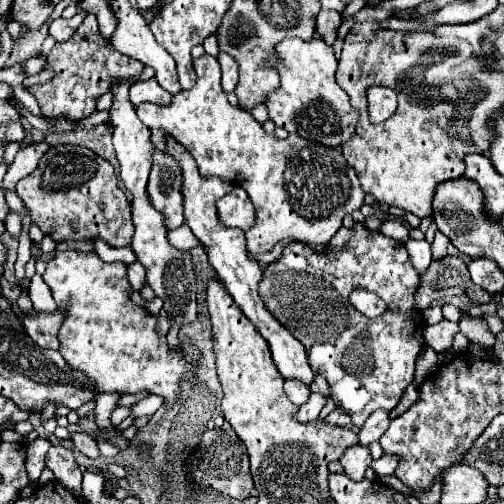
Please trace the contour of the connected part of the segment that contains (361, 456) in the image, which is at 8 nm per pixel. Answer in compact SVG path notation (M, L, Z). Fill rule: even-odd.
M351 446L351 448L347 448L347 452L343 454L343 458L339 462L345 468L345 474L349 474L353 480L363 480L365 470L373 462L373 458L369 454L369 448Z

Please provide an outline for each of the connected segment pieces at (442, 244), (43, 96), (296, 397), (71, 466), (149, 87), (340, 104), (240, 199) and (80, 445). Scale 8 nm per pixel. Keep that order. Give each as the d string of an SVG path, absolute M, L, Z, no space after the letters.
M439 230L435 232L435 240L433 240L431 244L433 260L439 260L439 258L445 258L445 256L447 256L447 246L449 246L449 240L445 240L445 238L437 240L437 234L441 234L441 232L439 232Z
M87 14L75 34L61 44L55 44L47 56L45 70L53 70L55 76L43 84L29 86L29 92L37 98L41 116L45 118L69 118L81 120L95 112L97 100L109 92L113 80L129 80L145 70L139 60L129 60L129 56L117 52L109 40L105 40L97 28L97 18Z
M285 380L285 394L289 396L289 400L291 400L295 406L301 406L301 404L309 398L311 390L309 390L305 384L297 382L297 380Z
M51 446L51 450L47 452L47 468L55 474L55 478L69 488L71 492L75 492L79 498L83 498L81 494L81 478L83 472L75 462L75 454L63 446Z
M155 78L151 80L141 80L137 84L131 84L129 90L129 100L133 100L133 104L141 104L141 102L153 102L153 104L161 104L167 106L171 102L171 94L165 92Z
M285 38L277 44L275 52L283 58L279 64L281 86L267 96L267 110L271 120L287 132L297 132L307 140L315 140L327 146L339 146L351 140L357 126L357 112L349 104L349 96L337 84L337 58L333 46L315 38L303 42L299 38Z
M235 186L233 192L223 196L217 202L217 210L219 210L219 218L225 226L247 230L253 224L255 210L249 200L249 194L241 186Z
M81 432L81 434L77 434L77 436L71 436L71 440L73 440L73 446L75 446L81 454L85 454L85 456L89 456L89 458L97 458L97 456L99 456L97 442L95 442L91 436L85 436L85 432Z

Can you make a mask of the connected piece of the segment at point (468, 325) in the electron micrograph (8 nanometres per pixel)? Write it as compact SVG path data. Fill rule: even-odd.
M463 314L459 320L459 330L471 344L493 346L493 342L495 342L493 332L489 330L489 324L483 318L473 318L469 314Z

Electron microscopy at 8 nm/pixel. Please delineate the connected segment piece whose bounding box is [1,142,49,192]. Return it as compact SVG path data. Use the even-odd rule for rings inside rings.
M41 142L41 144L31 144L27 148L19 150L17 156L15 156L15 160L13 160L13 164L7 168L7 174L3 178L3 186L1 186L3 192L15 190L17 182L23 176L29 176L37 168L37 164L39 164L41 156L47 152L47 148L49 148L49 144Z

